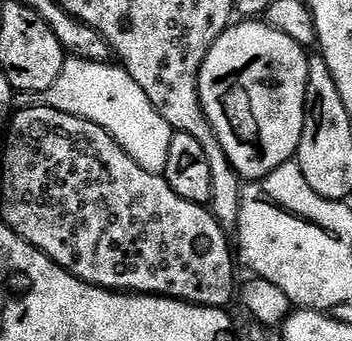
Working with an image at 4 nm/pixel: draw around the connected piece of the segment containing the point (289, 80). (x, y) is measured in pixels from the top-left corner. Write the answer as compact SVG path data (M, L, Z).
M239 21L224 31L201 65L199 96L203 112L240 180L264 179L273 169L292 162L298 156L307 124L307 82L311 68L308 52L303 51L306 51L304 44L266 21Z

